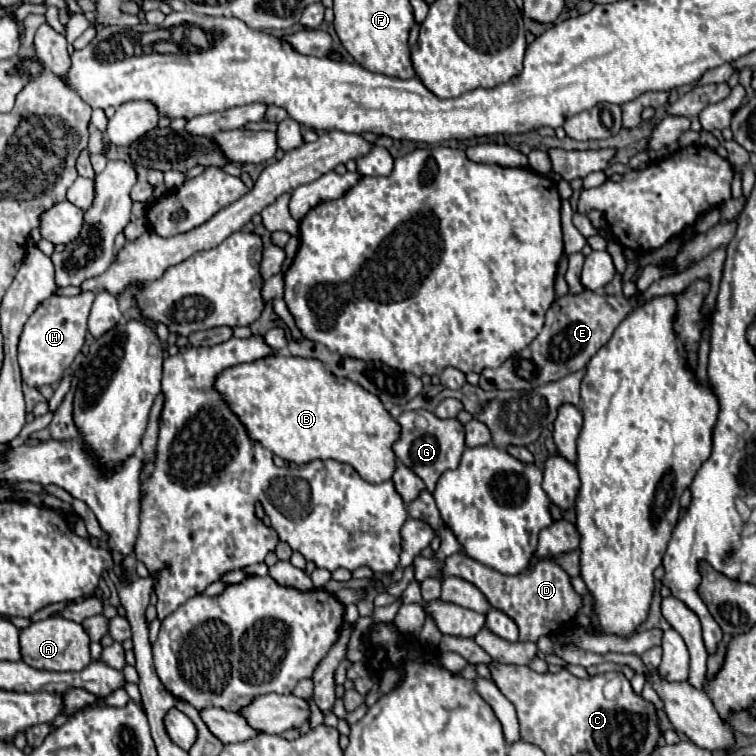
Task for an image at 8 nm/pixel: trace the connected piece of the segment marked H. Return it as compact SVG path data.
M83 292L71 298L55 294L39 304L39 308L29 316L19 340L19 368L27 386L41 388L47 384L57 384L63 378L63 372L71 366L71 362L83 348L87 334L87 316L93 298L93 292Z

